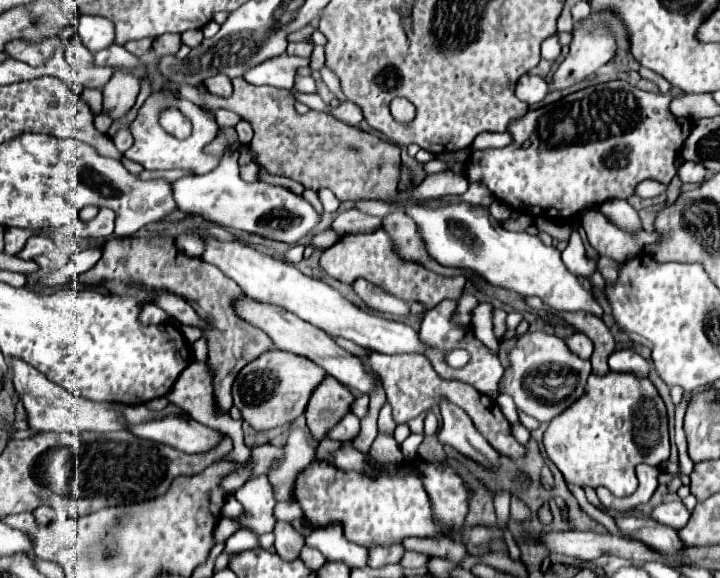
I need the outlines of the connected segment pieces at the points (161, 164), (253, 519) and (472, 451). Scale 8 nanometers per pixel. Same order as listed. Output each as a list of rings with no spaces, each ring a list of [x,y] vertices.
[[[153,93],[147,97],[147,101],[141,105],[135,121],[131,123],[131,133],[133,133],[133,147],[125,151],[125,157],[131,159],[131,161],[137,161],[141,163],[145,169],[191,169],[195,171],[197,175],[203,175],[205,171],[211,171],[217,167],[219,163],[219,157],[213,157],[213,155],[205,155],[203,153],[203,147],[207,143],[211,143],[217,135],[217,123],[213,121],[213,117],[207,117],[195,103],[191,101],[177,101],[175,105],[191,119],[193,123],[193,133],[189,139],[185,141],[179,141],[171,135],[167,135],[161,127],[159,127],[159,111],[163,111],[163,107],[169,107],[173,105],[173,101],[169,101],[165,95],[159,95],[159,93]]]
[[[253,479],[247,481],[239,491],[237,491],[237,501],[245,507],[245,515],[239,517],[239,521],[263,535],[271,533],[277,519],[275,519],[275,499],[271,495],[271,485],[267,479]]]
[[[447,399],[439,401],[439,409],[441,409],[441,419],[443,419],[439,439],[443,445],[451,445],[459,453],[471,457],[473,461],[485,467],[497,465],[499,453],[475,431],[471,419],[467,417],[463,409],[455,407]]]

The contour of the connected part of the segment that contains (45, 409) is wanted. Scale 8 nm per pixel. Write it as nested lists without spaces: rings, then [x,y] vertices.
[[[11,359],[13,363],[13,385],[19,393],[31,429],[37,431],[69,431],[81,435],[83,431],[95,433],[111,433],[111,431],[127,431],[127,423],[121,421],[121,413],[111,403],[97,403],[83,397],[75,397],[67,393],[63,387],[51,383],[45,375],[35,371],[31,365],[23,363],[21,359]]]

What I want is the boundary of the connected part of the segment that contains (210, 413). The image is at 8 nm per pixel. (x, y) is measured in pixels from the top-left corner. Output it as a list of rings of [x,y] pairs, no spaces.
[[[193,361],[193,363],[183,371],[183,375],[177,379],[177,383],[175,383],[171,395],[167,395],[167,399],[169,399],[169,403],[173,403],[173,405],[185,409],[197,422],[204,425],[207,424],[211,429],[217,429],[217,431],[221,431],[221,433],[225,433],[225,435],[229,435],[229,437],[233,439],[233,451],[231,451],[225,459],[245,461],[245,459],[251,455],[251,451],[247,449],[247,445],[245,445],[245,441],[243,441],[241,421],[235,421],[235,419],[231,419],[229,413],[219,411],[219,407],[217,407],[217,403],[215,403],[215,395],[213,395],[213,379],[215,379],[215,373],[213,373],[211,367],[207,365],[207,361]]]

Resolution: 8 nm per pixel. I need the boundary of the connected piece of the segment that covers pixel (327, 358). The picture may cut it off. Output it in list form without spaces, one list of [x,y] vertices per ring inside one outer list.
[[[245,293],[233,297],[231,303],[233,303],[233,309],[235,309],[235,315],[239,319],[247,321],[249,325],[259,327],[261,331],[265,331],[271,337],[271,341],[275,343],[277,349],[289,351],[289,353],[295,353],[295,355],[303,355],[303,357],[311,359],[315,365],[323,367],[329,375],[333,375],[339,383],[343,383],[349,389],[357,389],[359,393],[369,395],[371,389],[375,387],[375,381],[365,373],[365,369],[361,365],[361,359],[351,355],[351,353],[347,353],[345,349],[341,349],[335,343],[335,339],[331,339],[325,331],[313,327],[311,323],[299,319],[297,315],[289,313],[283,307],[277,307],[277,305],[271,305],[271,303],[261,303],[257,299],[253,299],[253,297],[247,297]]]

